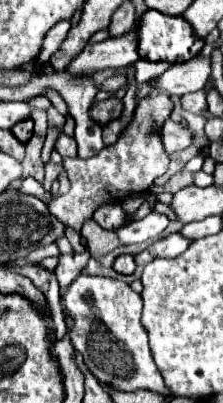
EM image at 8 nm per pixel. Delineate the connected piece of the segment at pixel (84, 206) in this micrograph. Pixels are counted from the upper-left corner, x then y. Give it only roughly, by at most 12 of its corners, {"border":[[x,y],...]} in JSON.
{"border":[[167,93],[139,101],[115,145],[65,158],[69,193],[49,213],[81,229],[103,203],[143,193],[167,171]]}

